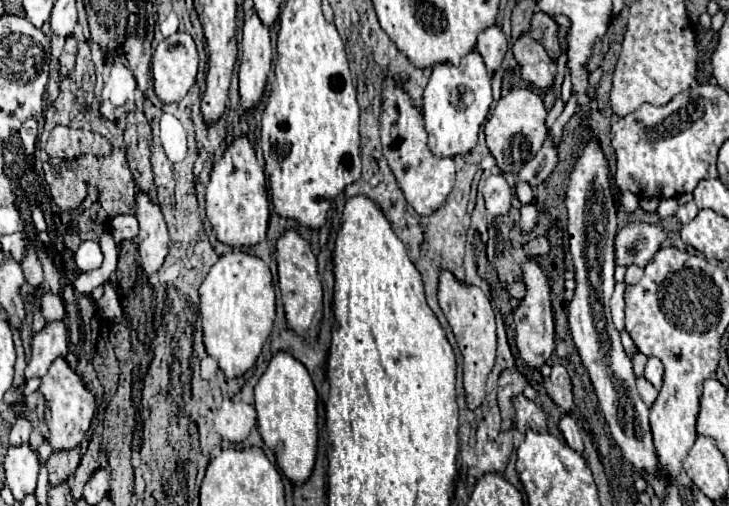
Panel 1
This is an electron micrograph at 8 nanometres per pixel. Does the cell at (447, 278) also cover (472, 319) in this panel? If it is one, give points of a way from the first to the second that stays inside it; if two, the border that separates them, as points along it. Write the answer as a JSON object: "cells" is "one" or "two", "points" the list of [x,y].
{"cells":"one","points":[[462,300]]}

